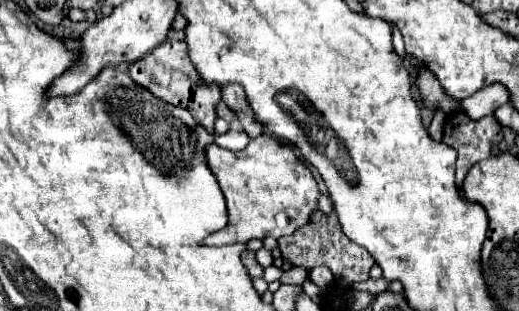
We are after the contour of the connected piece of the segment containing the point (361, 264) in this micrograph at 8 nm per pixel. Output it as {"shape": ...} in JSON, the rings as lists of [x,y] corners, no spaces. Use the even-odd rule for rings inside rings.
{"shape":[[[319,209],[313,211],[309,223],[299,227],[293,235],[279,239],[277,247],[281,249],[283,259],[291,261],[293,266],[303,266],[307,270],[321,265],[329,267],[335,275],[335,281],[343,281],[343,289],[347,289],[355,281],[369,279],[369,269],[375,263],[369,251],[365,251],[365,247],[345,239],[335,211],[331,211],[329,215],[323,215]]]}

